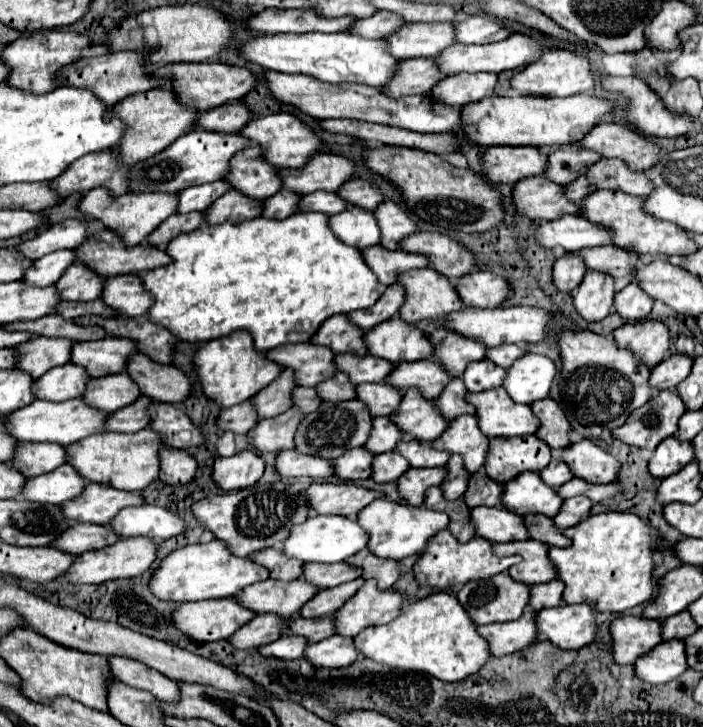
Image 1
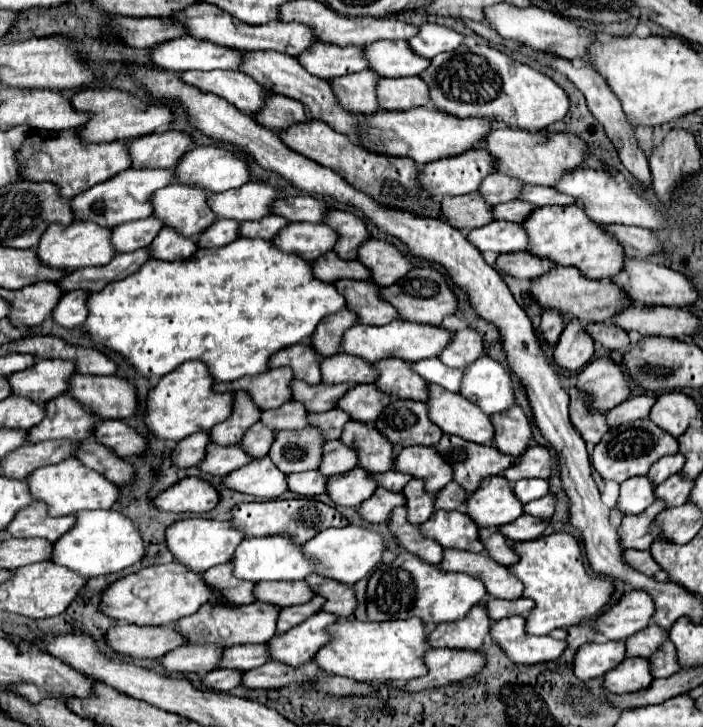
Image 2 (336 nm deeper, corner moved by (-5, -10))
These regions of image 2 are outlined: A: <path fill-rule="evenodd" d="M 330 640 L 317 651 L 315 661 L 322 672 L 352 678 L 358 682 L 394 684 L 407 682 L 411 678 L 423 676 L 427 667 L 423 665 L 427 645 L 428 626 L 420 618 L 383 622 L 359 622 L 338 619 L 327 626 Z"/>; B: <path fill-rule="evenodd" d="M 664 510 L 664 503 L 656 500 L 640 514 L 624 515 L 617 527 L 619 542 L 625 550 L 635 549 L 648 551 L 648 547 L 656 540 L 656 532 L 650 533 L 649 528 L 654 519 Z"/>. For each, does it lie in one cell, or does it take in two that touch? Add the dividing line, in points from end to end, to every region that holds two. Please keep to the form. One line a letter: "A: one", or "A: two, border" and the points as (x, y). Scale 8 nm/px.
A: one
B: one

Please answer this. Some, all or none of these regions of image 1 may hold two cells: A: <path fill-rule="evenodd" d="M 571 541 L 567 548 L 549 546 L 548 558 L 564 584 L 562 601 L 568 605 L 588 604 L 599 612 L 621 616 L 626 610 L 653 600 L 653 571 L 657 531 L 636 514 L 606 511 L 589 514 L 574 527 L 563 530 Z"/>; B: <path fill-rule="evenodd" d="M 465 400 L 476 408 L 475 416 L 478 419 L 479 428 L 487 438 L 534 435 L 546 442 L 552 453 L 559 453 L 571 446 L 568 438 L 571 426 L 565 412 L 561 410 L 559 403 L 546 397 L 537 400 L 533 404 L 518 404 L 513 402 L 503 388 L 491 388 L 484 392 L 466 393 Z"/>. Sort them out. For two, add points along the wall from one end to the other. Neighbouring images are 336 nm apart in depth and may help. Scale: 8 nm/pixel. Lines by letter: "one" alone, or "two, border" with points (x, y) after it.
A: one
B: two, border (529, 405), (530, 410), (539, 421), (534, 434)

